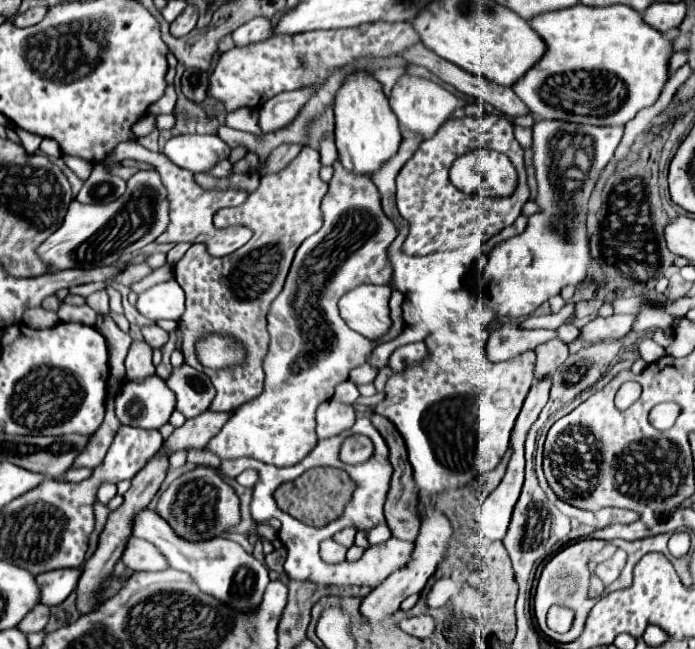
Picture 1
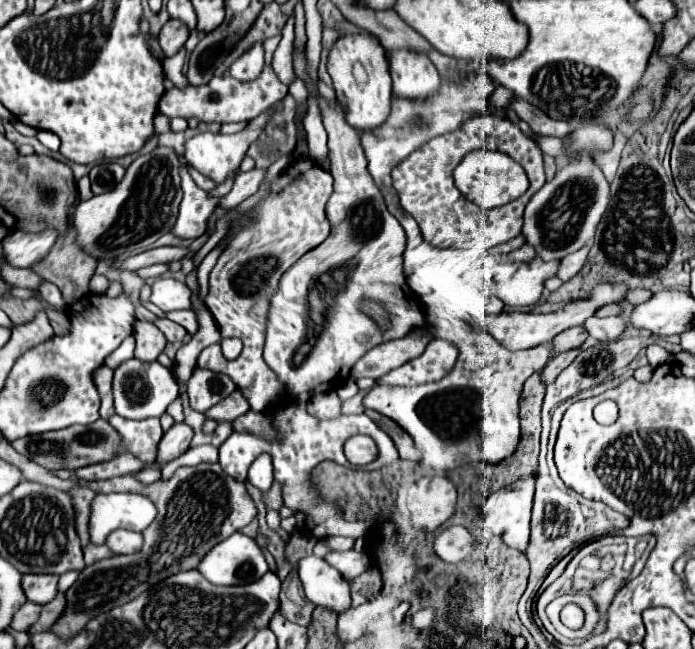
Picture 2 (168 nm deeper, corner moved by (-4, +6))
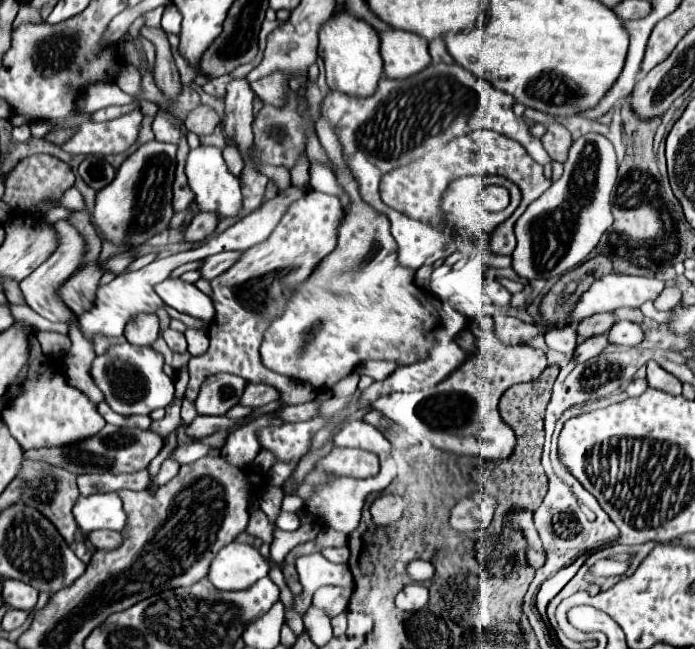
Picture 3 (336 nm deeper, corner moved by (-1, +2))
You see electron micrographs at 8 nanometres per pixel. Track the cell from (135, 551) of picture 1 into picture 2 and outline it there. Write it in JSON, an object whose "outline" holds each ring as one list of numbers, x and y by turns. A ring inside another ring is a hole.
{"outline":[[118,529,118,531,112,531,112,535,106,537,106,545,116,555,130,555,130,553,140,551,140,547,142,547,142,533]]}

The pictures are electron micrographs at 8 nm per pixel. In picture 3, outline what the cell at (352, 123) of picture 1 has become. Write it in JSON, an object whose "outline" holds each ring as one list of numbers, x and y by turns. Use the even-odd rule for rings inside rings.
{"outline":[[337,15,323,25,319,33,319,55,325,63,327,85,331,91,341,91,345,95,357,95,359,99,371,97,377,91,379,79,383,77,383,61,381,61,381,39,375,35,373,27,367,23,357,23,351,15]]}

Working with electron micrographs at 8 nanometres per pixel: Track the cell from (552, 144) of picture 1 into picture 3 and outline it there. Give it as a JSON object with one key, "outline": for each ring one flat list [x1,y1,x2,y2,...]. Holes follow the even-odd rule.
{"outline":[[487,279,487,293,489,293,491,301,493,301,499,309,509,307,509,303,511,303,511,293,509,293,503,285,499,285,499,281]]}

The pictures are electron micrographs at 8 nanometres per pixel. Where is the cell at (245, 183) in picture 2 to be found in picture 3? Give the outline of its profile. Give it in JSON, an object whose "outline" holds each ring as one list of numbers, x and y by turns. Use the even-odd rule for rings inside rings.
{"outline":[[205,211,205,213,195,215,189,229,187,229,185,241,199,243,199,241,207,239,215,231,217,223,219,223,219,213,215,213,215,211]]}

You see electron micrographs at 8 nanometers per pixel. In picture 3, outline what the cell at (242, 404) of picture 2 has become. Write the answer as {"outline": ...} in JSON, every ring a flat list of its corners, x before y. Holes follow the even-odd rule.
{"outline":[[249,383,249,385,245,387,241,399,239,399,239,405,257,409,257,407,263,407,263,405,267,405,267,403,271,403,271,401,277,401,277,391,275,391,273,387,267,387,267,385,263,385,263,383,259,383,259,385]]}

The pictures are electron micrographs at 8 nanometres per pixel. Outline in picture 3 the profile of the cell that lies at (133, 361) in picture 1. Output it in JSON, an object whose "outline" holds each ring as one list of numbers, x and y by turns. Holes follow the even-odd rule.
{"outline":[[151,313,137,315,125,327,125,339,137,347,151,347,159,337,159,319]]}

